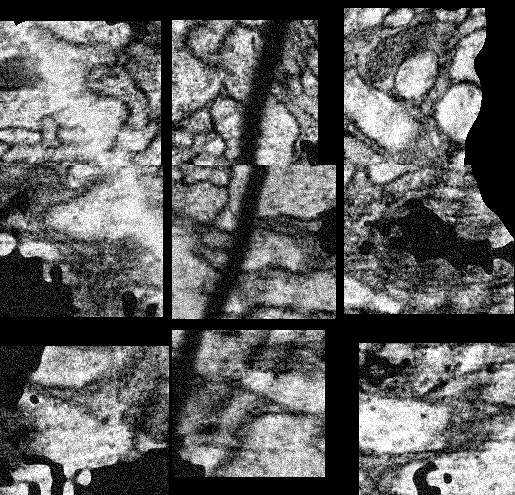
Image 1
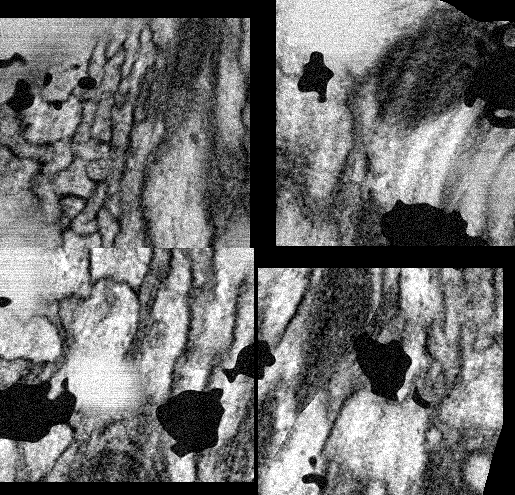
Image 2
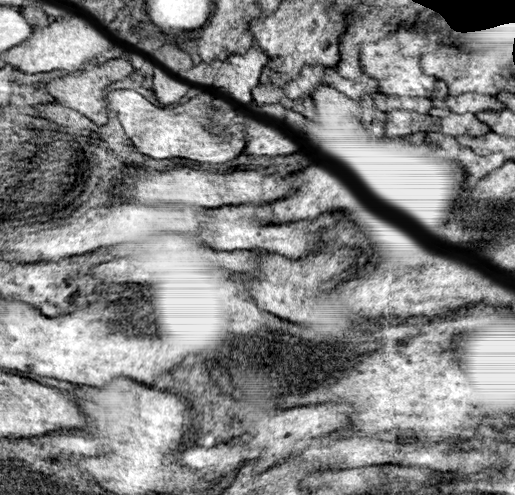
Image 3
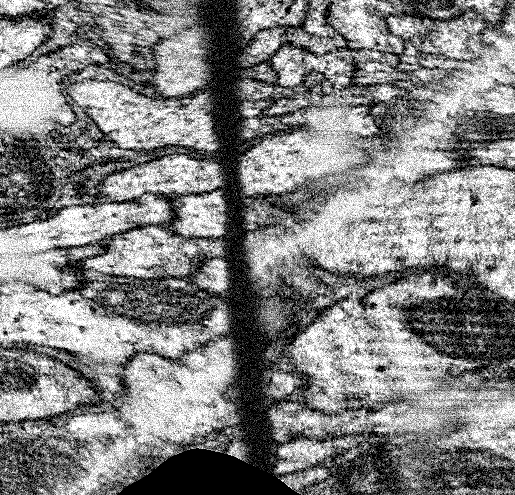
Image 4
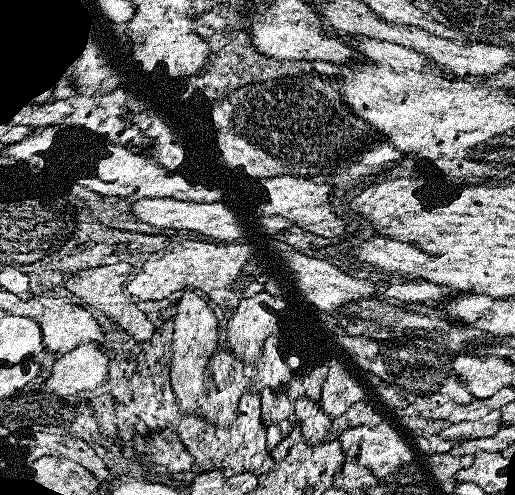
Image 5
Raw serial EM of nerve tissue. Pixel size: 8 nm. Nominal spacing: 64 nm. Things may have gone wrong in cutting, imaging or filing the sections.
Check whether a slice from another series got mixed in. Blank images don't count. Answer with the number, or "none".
none

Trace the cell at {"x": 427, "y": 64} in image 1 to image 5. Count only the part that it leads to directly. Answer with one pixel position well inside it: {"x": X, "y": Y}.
{"x": 86, "y": 367}

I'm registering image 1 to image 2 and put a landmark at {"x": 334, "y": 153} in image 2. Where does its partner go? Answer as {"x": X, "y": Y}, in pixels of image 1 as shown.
{"x": 90, "y": 368}

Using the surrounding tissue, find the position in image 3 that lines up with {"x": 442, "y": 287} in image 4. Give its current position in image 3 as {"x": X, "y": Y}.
{"x": 478, "y": 318}

